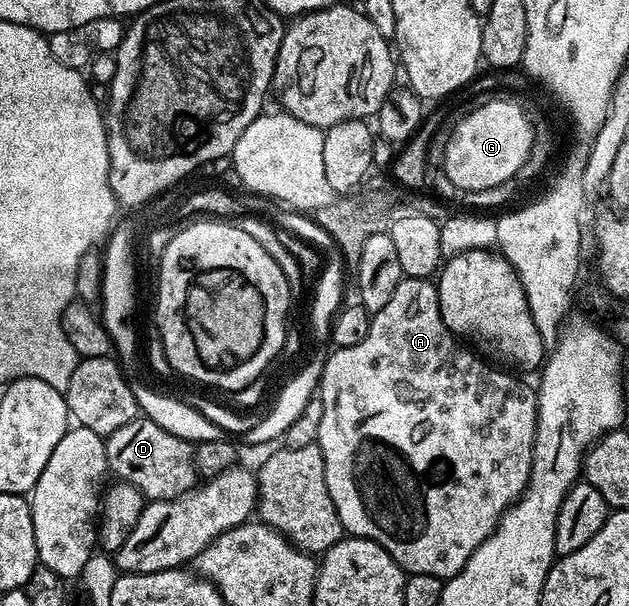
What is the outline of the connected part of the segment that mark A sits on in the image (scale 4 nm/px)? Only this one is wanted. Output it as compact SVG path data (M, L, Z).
M404 276L398 287L394 287L390 303L386 303L382 311L372 314L366 339L362 339L362 343L354 343L354 347L333 348L331 352L324 357L324 370L320 376L318 396L322 399L322 423L318 427L316 444L320 446L326 467L326 491L330 491L330 499L338 511L345 534L378 543L399 563L405 574L434 575L441 579L458 575L458 571L466 567L466 559L470 559L476 548L496 530L502 515L520 500L521 493L528 486L536 442L535 388L519 381L524 379L515 372L493 367L448 330L442 319L436 285L427 277Z

